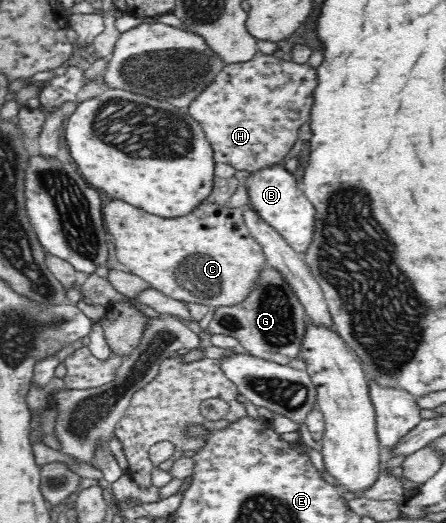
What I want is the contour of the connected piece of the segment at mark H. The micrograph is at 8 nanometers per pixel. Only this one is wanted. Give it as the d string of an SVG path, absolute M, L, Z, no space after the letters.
M258 51L256 55L250 59L250 61L226 65L226 67L220 71L220 74L216 77L216 79L214 79L214 82L209 87L206 87L206 89L204 89L202 93L194 99L194 102L188 107L188 110L189 115L202 126L206 140L213 148L213 158L215 163L228 163L228 165L231 165L238 171L254 172L282 161L291 153L294 145L296 145L299 141L298 133L300 133L300 127L308 121L309 116L311 115L310 112L314 104L313 96L316 87L316 68L307 63L294 63L292 60L284 61L272 56L272 54L264 55L262 52Z

